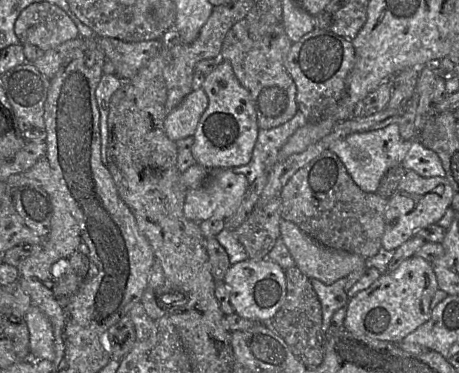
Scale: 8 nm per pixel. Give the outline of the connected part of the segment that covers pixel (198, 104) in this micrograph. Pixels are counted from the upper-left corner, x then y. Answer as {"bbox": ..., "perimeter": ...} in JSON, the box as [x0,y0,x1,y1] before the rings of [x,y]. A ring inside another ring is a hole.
{"bbox":[164,89,208,142],"perimeter":[[[203,89],[191,91],[184,100],[164,120],[167,137],[176,142],[193,137],[199,120],[208,106],[208,97]]]}

